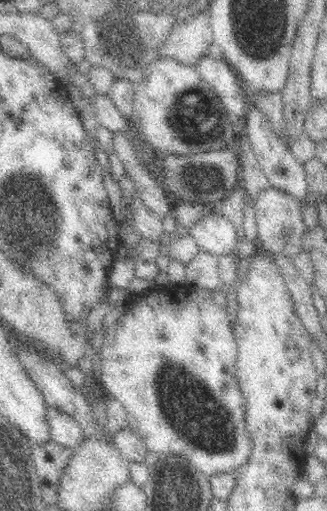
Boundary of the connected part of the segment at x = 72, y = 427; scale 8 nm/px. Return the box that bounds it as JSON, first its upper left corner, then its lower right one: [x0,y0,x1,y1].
[45,405,84,449]

